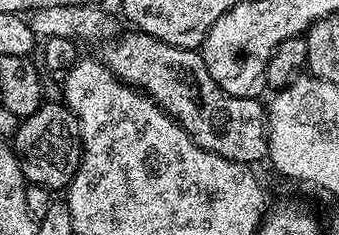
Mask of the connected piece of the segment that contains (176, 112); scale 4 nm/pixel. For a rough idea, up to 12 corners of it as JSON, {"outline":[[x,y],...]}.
{"outline":[[127,30],[107,48],[117,79],[197,146],[255,166],[258,99],[230,96],[196,49]]}

